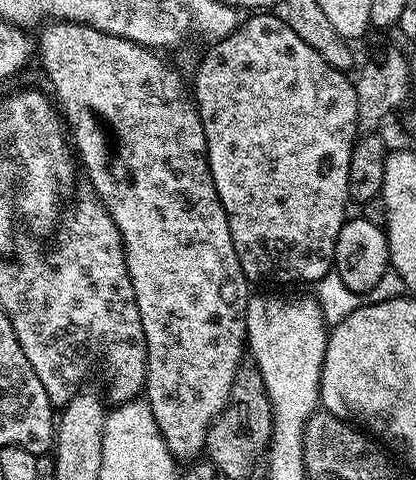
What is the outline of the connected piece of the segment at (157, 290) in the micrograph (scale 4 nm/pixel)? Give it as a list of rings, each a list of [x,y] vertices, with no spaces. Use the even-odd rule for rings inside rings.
[[[53,21],[45,24],[39,30],[39,33],[40,65],[44,68],[49,83],[52,84],[53,90],[51,89],[51,92],[54,97],[54,92],[56,92],[57,98],[55,97],[55,100],[58,102],[59,112],[66,122],[71,144],[78,154],[79,162],[81,159],[85,171],[88,172],[88,179],[93,187],[91,190],[95,193],[95,196],[100,198],[100,202],[104,204],[106,211],[114,219],[120,237],[124,241],[126,267],[134,287],[134,299],[138,303],[138,315],[146,339],[148,366],[146,367],[144,393],[150,411],[154,415],[154,423],[158,423],[158,431],[177,462],[191,462],[204,453],[204,444],[208,438],[208,432],[212,430],[212,423],[216,420],[216,416],[227,407],[236,368],[242,364],[242,360],[245,358],[248,335],[246,307],[250,296],[250,290],[248,290],[250,282],[244,276],[242,267],[238,263],[238,255],[234,251],[234,239],[230,235],[226,211],[218,199],[218,191],[214,187],[214,179],[210,175],[206,135],[200,122],[200,113],[190,100],[189,90],[188,93],[184,90],[183,79],[160,58],[163,56],[159,52],[121,37],[106,35],[94,27],[79,25],[73,21]]]

